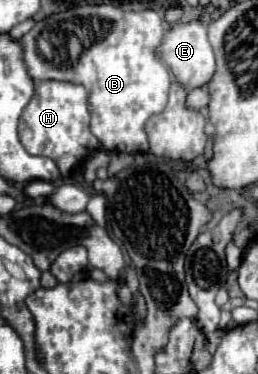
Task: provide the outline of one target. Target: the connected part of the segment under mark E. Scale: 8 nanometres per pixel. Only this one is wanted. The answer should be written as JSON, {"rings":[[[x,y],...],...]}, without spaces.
{"rings":[[[199,22],[179,24],[173,30],[169,30],[165,34],[163,44],[157,48],[157,54],[163,58],[163,62],[171,68],[177,82],[181,82],[183,86],[201,88],[201,86],[209,84],[209,80],[215,74],[215,54],[213,54],[209,40],[207,40],[207,28]]]}

